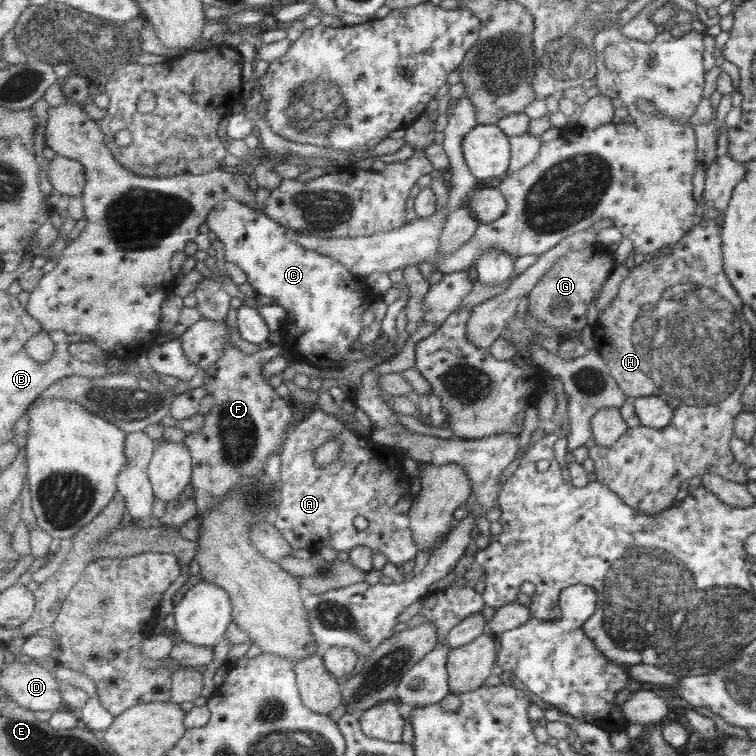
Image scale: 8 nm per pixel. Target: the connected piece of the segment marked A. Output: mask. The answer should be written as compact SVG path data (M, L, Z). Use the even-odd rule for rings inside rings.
M318 408L289 434L280 455L282 482L279 491L279 517L275 524L294 549L304 549L316 554L322 548L335 549L340 553L352 552L357 547L370 547L374 553L386 555L389 562L398 567L411 560L414 561L420 554L415 532L412 531L411 513L415 505L412 477L404 469L406 456L398 453L396 448L380 444L371 436L363 436L350 430L342 418ZM333 436L343 442L342 454L330 466L320 468L317 465L317 450ZM358 516L363 516L370 522L366 530L354 527L354 519Z

